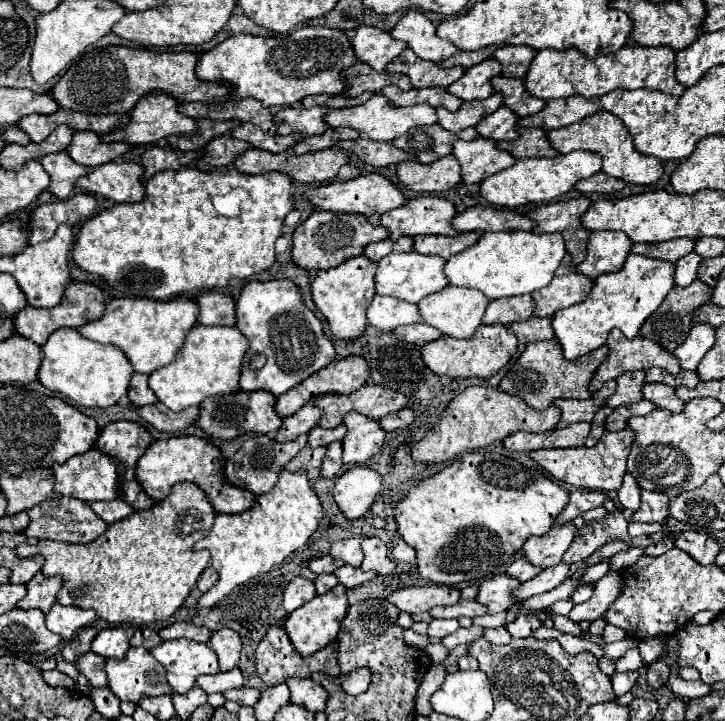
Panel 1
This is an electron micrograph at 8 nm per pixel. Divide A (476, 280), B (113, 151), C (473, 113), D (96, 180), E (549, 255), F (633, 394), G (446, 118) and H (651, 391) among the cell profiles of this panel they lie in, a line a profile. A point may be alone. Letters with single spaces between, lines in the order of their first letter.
A E
B
C G
D
F
H

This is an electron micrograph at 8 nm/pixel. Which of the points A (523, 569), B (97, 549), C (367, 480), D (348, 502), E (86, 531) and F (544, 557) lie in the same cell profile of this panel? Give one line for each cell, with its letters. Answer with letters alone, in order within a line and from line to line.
A
B
C D
E
F

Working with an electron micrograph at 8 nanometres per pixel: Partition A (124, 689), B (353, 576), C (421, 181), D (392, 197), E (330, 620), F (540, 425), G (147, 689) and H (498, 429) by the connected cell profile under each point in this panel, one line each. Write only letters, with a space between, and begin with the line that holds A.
A G
B
C
D
E
F H

